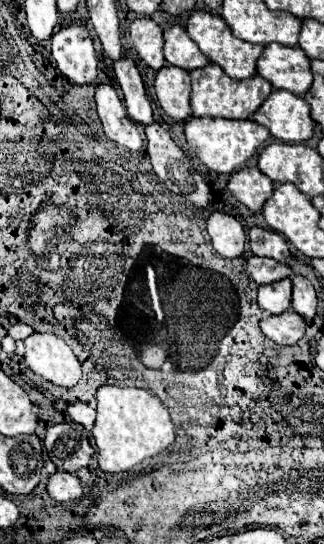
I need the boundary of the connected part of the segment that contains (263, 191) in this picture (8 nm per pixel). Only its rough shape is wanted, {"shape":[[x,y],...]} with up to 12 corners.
{"shape":[[259,168],[231,174],[227,190],[259,212],[273,182]]}

